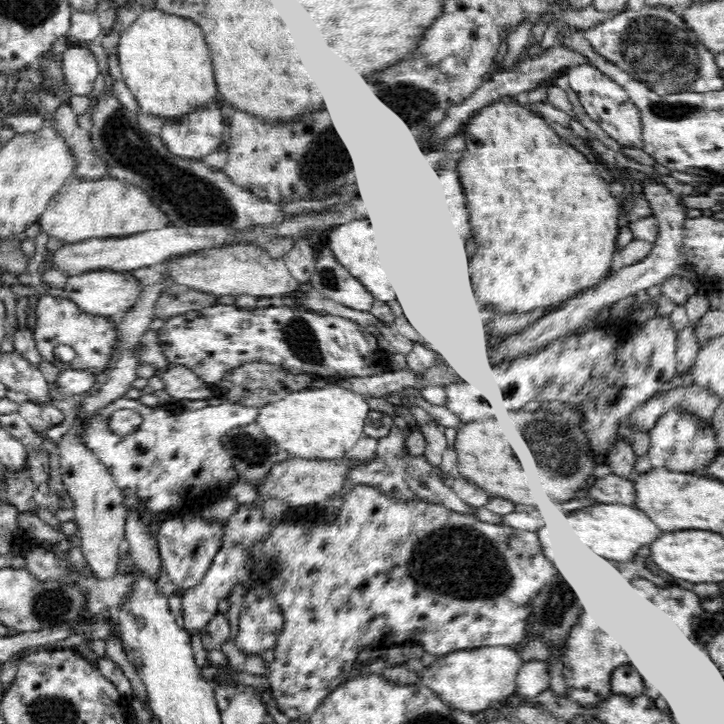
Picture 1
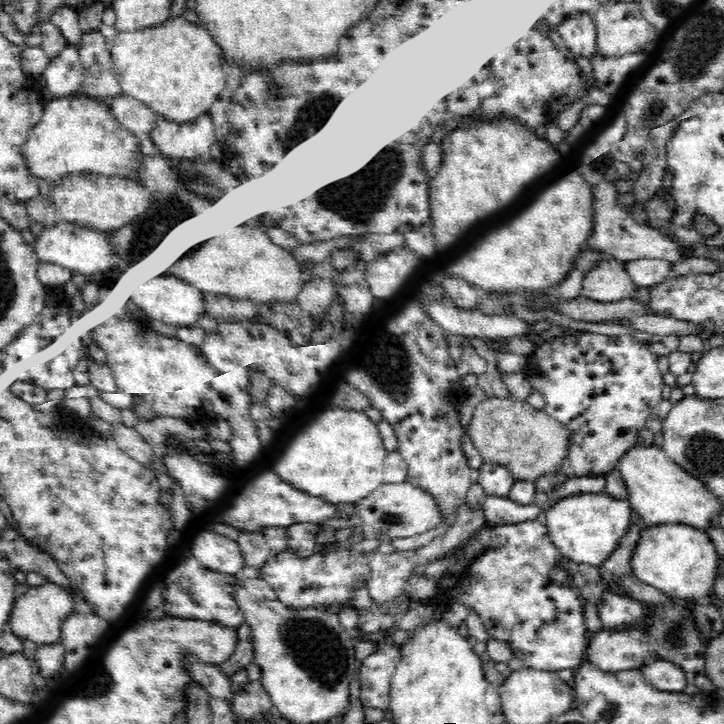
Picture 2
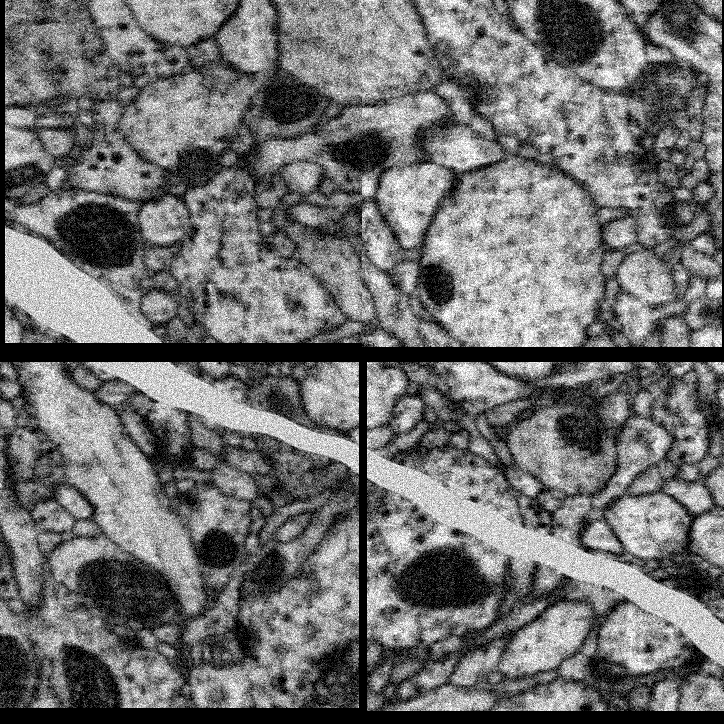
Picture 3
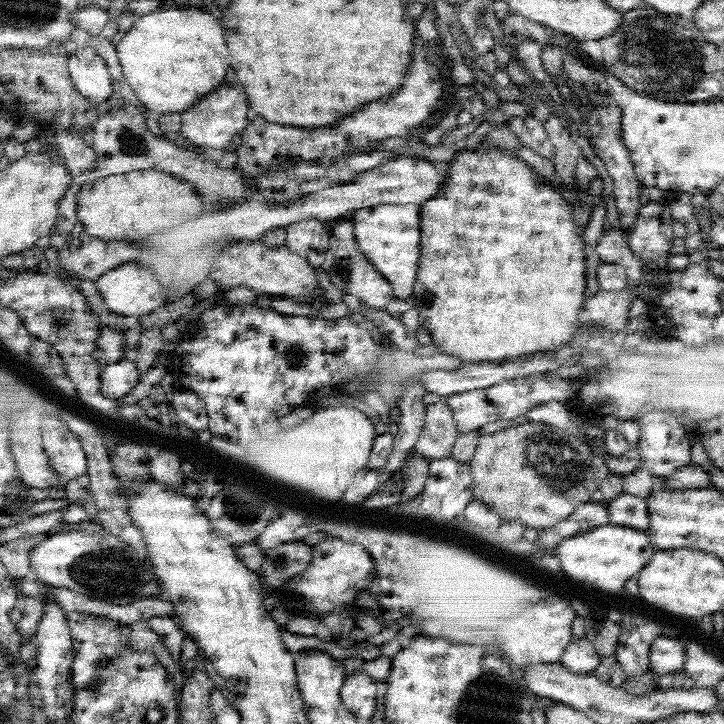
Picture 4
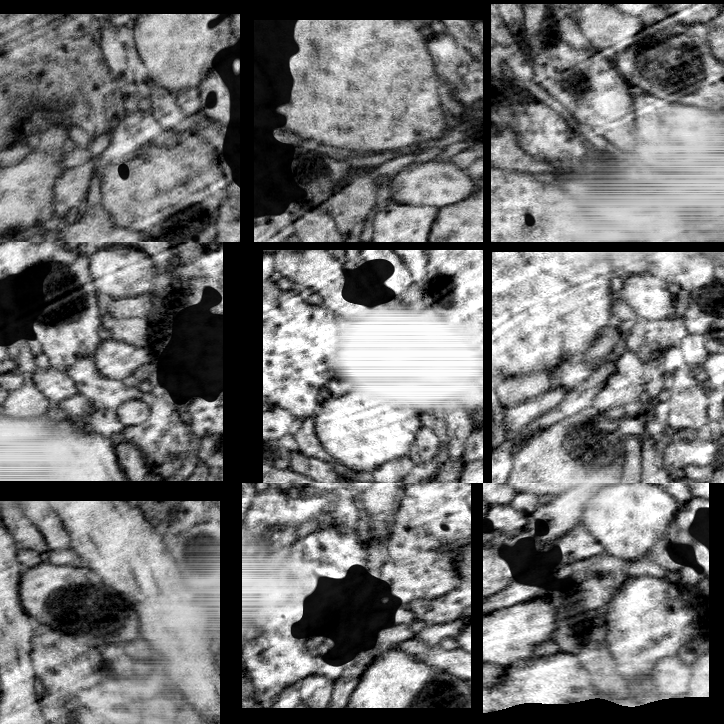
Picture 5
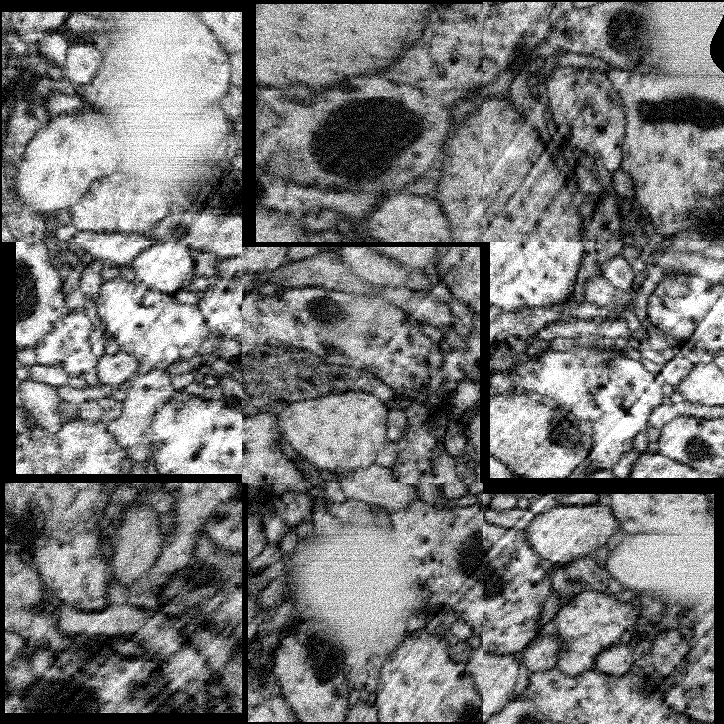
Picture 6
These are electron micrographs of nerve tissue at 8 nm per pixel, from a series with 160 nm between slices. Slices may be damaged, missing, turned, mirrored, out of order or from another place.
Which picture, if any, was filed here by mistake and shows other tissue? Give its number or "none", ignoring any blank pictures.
none

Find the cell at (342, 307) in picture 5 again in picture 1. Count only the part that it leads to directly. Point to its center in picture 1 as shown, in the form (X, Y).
(241, 271)

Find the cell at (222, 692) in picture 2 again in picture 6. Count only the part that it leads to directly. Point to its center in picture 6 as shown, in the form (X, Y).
(182, 666)

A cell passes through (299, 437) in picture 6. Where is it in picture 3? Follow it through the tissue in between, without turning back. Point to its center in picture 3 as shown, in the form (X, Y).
(344, 392)

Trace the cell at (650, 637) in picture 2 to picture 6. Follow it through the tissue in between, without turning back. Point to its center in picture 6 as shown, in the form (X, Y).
(541, 656)

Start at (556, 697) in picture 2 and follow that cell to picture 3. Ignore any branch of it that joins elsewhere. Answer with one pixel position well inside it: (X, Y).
(558, 633)

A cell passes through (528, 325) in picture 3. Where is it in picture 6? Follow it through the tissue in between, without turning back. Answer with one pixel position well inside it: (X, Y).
(511, 226)

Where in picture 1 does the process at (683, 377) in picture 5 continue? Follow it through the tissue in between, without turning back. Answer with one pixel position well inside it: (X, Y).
(675, 445)

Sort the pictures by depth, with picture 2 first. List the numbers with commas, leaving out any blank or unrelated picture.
2, 6, 1, 4, 5, 3

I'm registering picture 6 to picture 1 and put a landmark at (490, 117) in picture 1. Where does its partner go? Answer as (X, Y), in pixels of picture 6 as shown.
(479, 138)

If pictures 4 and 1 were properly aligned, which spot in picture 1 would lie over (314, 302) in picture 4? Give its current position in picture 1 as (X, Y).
(307, 302)

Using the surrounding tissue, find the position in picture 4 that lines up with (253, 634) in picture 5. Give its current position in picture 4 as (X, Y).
(287, 626)

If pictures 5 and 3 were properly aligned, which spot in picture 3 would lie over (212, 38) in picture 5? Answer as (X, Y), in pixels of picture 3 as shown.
(224, 1)

